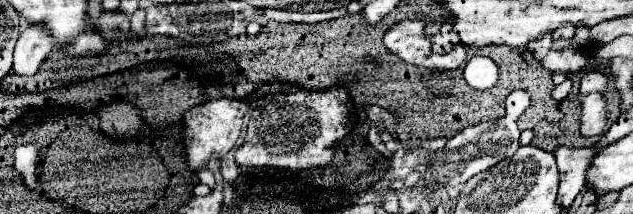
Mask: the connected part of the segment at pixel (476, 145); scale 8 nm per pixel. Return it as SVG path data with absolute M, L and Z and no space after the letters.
M515 90L505 100L506 116L500 120L490 120L468 126L462 132L458 132L454 138L446 142L442 150L436 150L430 154L430 160L426 164L426 170L422 172L422 180L426 182L426 190L434 192L438 186L460 186L474 174L498 164L504 158L510 158L518 150L518 138L520 130L516 126L518 116L528 108L530 98L523 90Z

